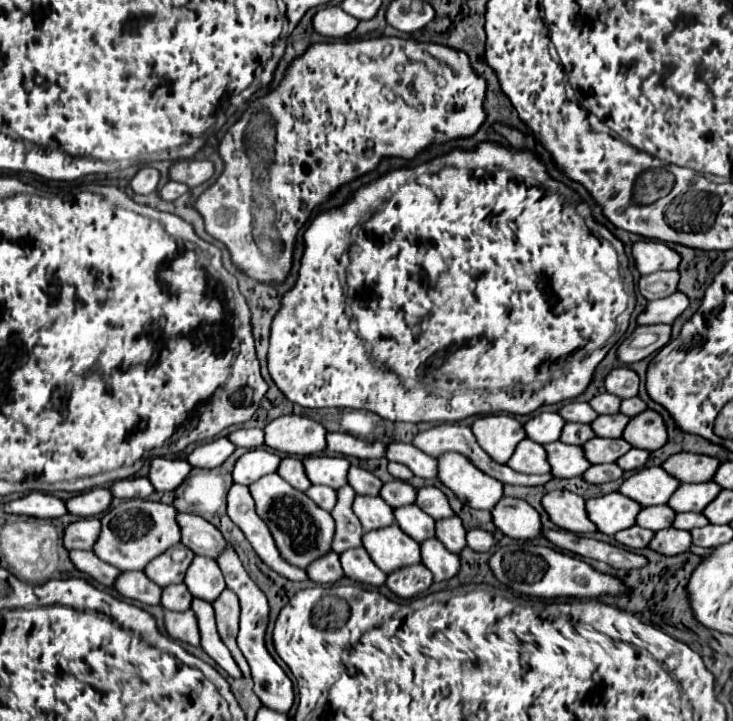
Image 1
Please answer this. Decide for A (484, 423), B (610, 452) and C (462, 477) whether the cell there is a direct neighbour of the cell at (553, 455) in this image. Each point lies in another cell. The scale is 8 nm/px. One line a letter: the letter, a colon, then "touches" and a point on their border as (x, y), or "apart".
A: apart
B: touches (585, 456)
C: apart

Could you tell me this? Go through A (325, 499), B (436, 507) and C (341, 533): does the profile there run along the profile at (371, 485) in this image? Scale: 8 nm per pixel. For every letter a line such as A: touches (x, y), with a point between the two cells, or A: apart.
A: apart
B: apart
C: touches (352, 488)

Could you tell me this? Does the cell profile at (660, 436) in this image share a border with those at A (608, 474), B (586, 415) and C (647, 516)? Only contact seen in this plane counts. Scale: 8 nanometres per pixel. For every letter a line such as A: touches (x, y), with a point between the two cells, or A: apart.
A: apart
B: apart
C: apart

